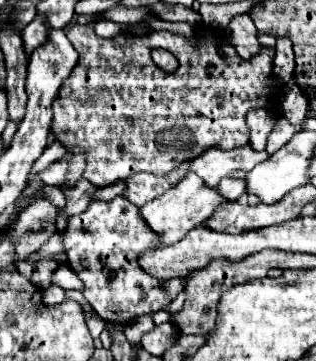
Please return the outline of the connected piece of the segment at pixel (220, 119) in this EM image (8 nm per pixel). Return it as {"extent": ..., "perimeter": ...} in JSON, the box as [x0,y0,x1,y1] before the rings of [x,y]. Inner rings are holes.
{"extent":[51,25,283,187],"perimeter":[[[73,25],[69,27],[67,37],[81,59],[53,101],[51,133],[67,151],[85,153],[87,167],[83,177],[95,187],[107,187],[125,181],[137,171],[167,175],[171,169],[175,169],[175,163],[191,161],[203,155],[207,149],[235,149],[237,145],[247,145],[249,129],[245,117],[249,109],[267,107],[271,101],[277,101],[283,87],[273,77],[275,47],[261,47],[255,57],[245,61],[237,55],[223,29],[213,29],[207,25],[195,27],[193,39],[173,31],[157,31],[143,37],[119,33],[113,39],[101,39],[95,35],[93,25]],[[151,47],[163,47],[171,51],[179,59],[181,75],[167,75],[155,67],[149,59]],[[219,49],[227,55],[225,59],[219,57]]]}

